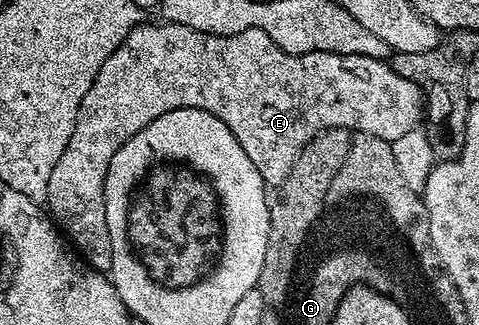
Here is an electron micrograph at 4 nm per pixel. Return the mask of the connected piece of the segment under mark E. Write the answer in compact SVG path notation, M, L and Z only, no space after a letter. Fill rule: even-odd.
M151 20L145 21L126 36L126 40L120 42L119 48L112 51L110 60L98 68L98 76L94 76L94 84L90 84L90 92L82 96L82 104L78 108L78 120L74 124L74 132L70 136L70 144L66 144L66 152L58 156L58 164L54 164L54 172L50 172L50 184L46 184L46 203L47 213L50 215L57 227L70 239L71 245L78 251L79 257L89 266L101 272L111 271L112 268L112 245L108 239L108 229L106 228L106 204L104 203L104 181L106 172L110 168L110 160L114 160L114 152L134 136L134 132L142 132L150 120L158 120L158 116L166 116L166 112L174 112L178 108L202 108L230 128L234 132L234 140L242 144L242 152L250 156L254 163L254 168L258 168L258 176L262 176L265 187L279 188L290 176L291 169L294 168L295 161L298 160L300 153L306 148L306 144L311 138L315 138L322 130L333 130L342 128L348 130L357 130L362 133L370 133L371 136L380 137L386 142L398 140L398 136L403 136L408 130L415 130L421 125L422 115L426 110L426 98L419 86L416 86L406 76L398 76L394 68L383 58L371 58L370 56L358 56L357 54L335 54L334 52L310 52L309 54L288 54L266 32L258 28L246 28L246 32L234 32L233 34L207 34L198 32L186 24L177 22L157 21L155 26Z

